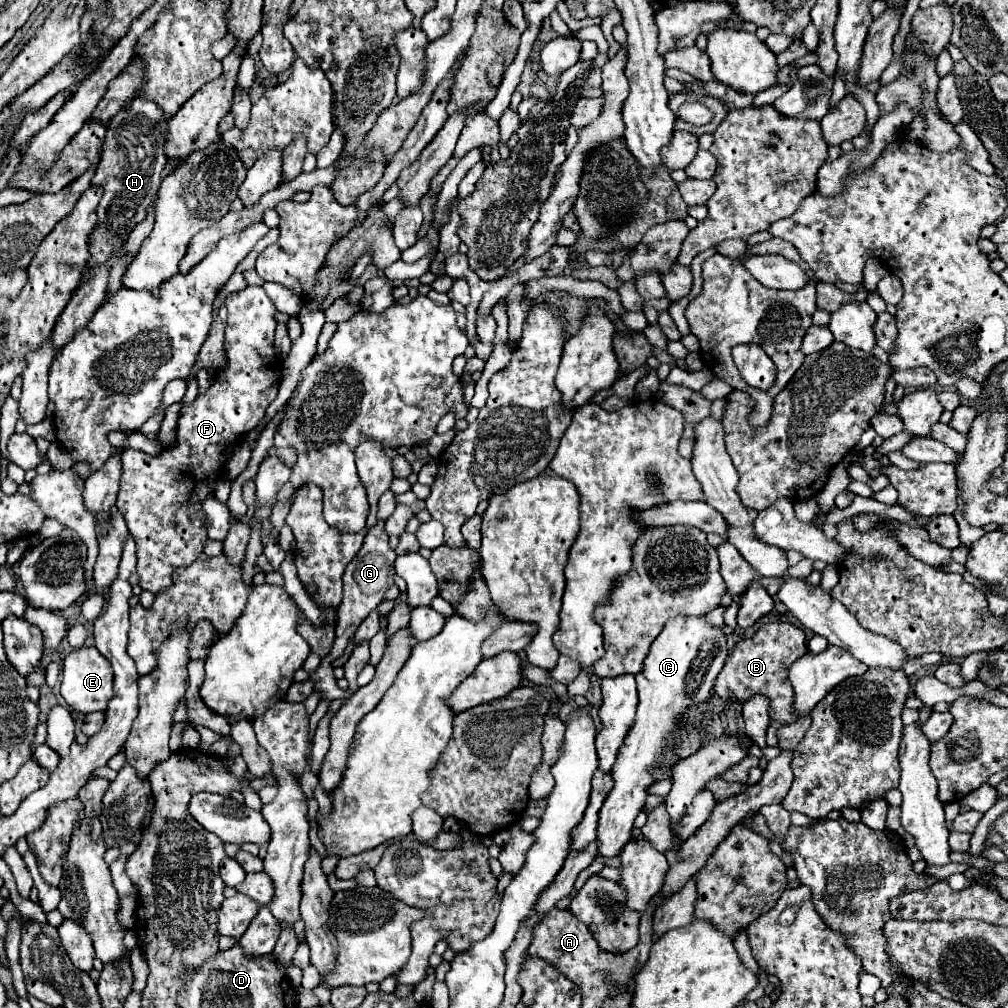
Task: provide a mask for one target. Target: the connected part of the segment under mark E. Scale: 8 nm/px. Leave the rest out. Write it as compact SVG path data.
M79 648L65 656L63 660L63 682L61 682L61 696L65 702L83 714L105 710L107 702L113 698L113 670L105 656L99 654L97 648Z

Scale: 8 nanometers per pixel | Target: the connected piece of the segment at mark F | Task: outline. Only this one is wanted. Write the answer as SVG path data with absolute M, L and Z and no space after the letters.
M247 286L241 292L233 292L227 296L225 306L229 310L227 328L225 328L225 352L227 366L215 374L215 382L205 394L199 394L195 402L181 410L181 418L177 424L177 442L175 448L163 450L161 456L153 458L145 452L125 448L121 454L123 474L121 474L121 490L117 496L117 508L123 514L129 532L137 542L137 574L139 586L149 592L163 592L169 588L171 574L179 566L189 566L203 552L203 544L207 538L201 500L213 494L215 480L219 478L219 468L223 468L231 456L233 444L239 436L251 432L265 416L265 408L275 400L281 372L279 360L273 350L273 334L275 334L275 314L277 308L265 294L261 286Z

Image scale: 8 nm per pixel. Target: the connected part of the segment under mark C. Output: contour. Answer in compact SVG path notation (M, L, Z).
M675 616L675 618L671 618L665 624L665 628L661 630L661 634L657 636L657 640L651 644L651 650L643 662L643 670L637 674L639 706L637 706L633 730L629 730L629 734L625 738L625 746L621 748L621 754L617 756L617 762L611 770L615 786L599 810L597 840L599 840L599 852L603 856L617 856L623 850L623 846L631 840L633 820L643 810L643 804L647 798L647 788L651 784L655 784L653 768L661 766L661 762L665 760L665 748L669 746L671 736L677 730L681 714L693 706L707 702L707 698L711 696L713 680L717 678L721 666L725 664L725 658L727 658L727 636L723 634L721 626L709 624L705 620L705 616Z

